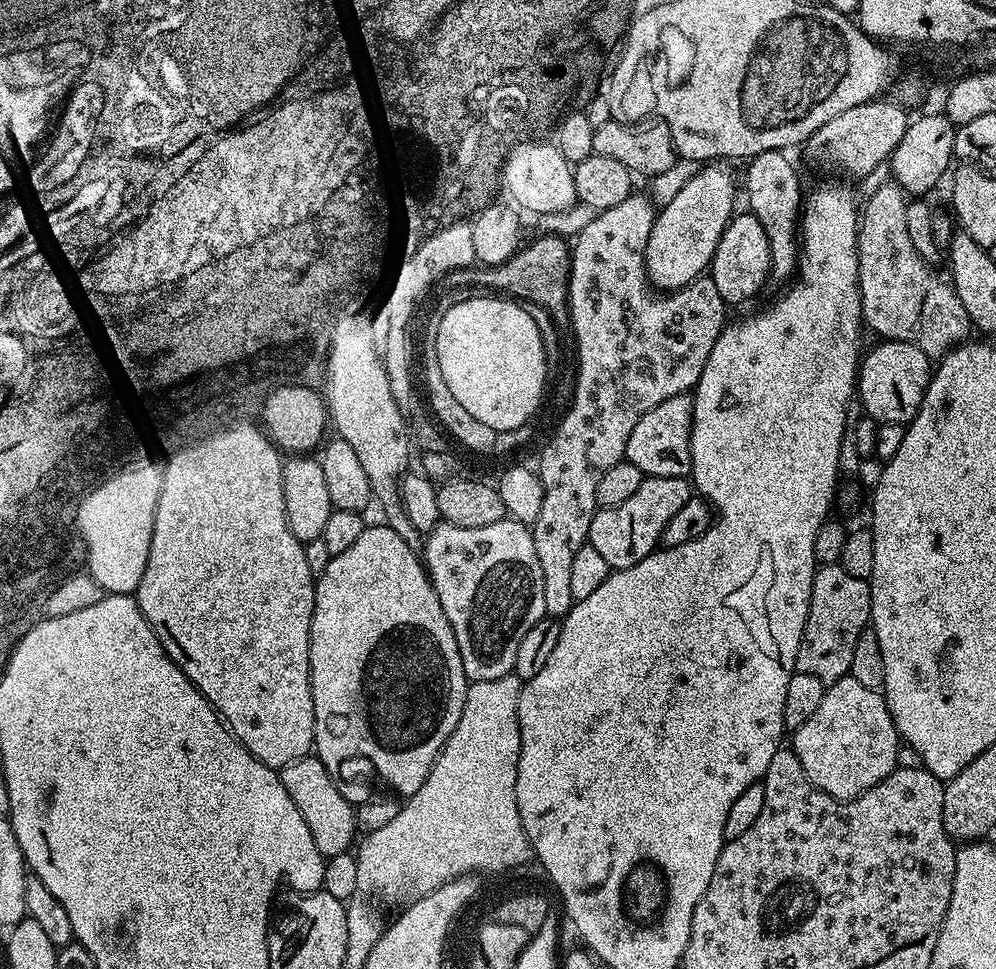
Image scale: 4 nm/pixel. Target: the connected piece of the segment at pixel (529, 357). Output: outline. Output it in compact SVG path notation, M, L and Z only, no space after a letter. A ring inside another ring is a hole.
M496 294L486 297L470 298L466 302L449 303L448 309L436 324L436 343L434 349L442 378L450 386L450 394L458 398L464 409L474 414L478 422L490 426L497 433L514 431L527 425L540 408L544 396L544 380L549 379L543 342L531 311L523 303L512 298L501 298Z

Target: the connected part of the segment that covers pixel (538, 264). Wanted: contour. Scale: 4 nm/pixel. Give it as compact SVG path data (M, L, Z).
M537 235L527 244L528 241L512 257L501 264L456 268L453 270L456 276L451 276L449 272L445 272L444 274L448 277L448 280L442 276L440 277L444 281L444 288L452 288L452 284L459 284L460 287L486 287L489 290L495 290L497 293L507 294L509 297L515 298L525 305L536 305L543 311L548 312L549 318L556 324L560 334L571 333L572 317L568 311L568 276L572 273L572 253L569 241L562 236Z

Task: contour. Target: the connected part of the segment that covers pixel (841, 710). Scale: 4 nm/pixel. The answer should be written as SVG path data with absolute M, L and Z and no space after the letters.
M852 675L841 678L838 682L827 685L824 689L822 703L818 710L802 726L791 733L790 747L795 752L798 762L802 762L802 770L806 770L806 778L818 790L830 794L835 800L852 800L870 790L882 778L886 778L897 768L896 759L902 745L900 735L892 721L888 703L877 689L862 686Z

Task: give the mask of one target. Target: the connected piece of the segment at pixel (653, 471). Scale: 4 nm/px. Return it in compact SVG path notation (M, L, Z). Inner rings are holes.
M683 394L666 398L666 402L658 402L654 410L642 414L638 418L638 426L630 430L630 438L626 442L624 459L629 460L638 470L642 470L645 477L661 476L662 478L687 477L692 470L692 455L690 454L690 438L692 437L692 396Z

